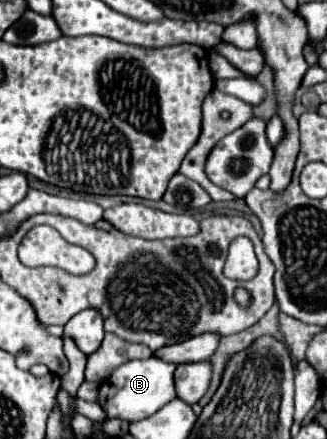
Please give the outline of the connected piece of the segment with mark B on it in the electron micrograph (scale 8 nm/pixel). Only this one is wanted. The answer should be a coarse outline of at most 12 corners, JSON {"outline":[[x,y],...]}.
{"outline":[[128,361],[100,387],[108,417],[140,421],[176,399],[176,365]]}

